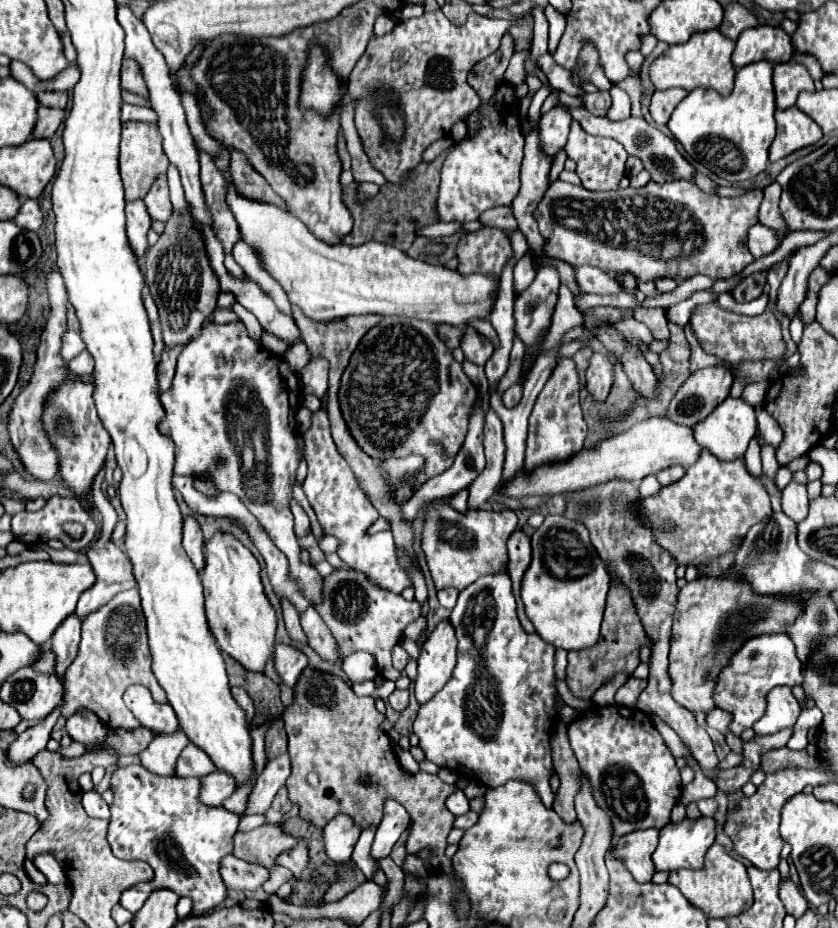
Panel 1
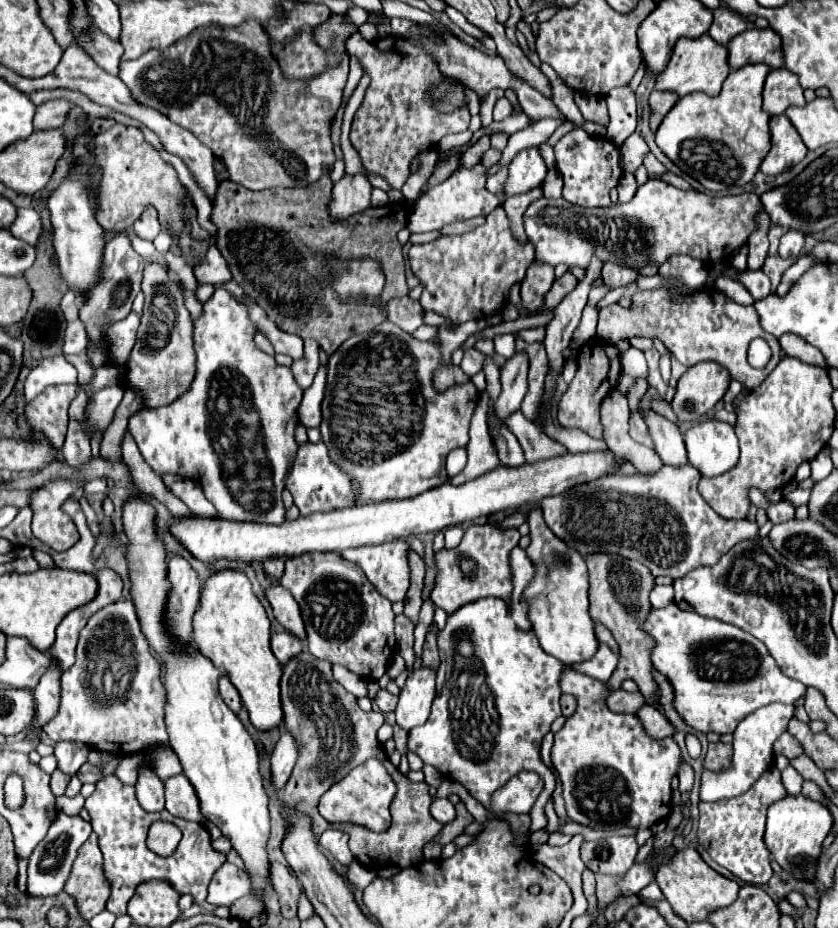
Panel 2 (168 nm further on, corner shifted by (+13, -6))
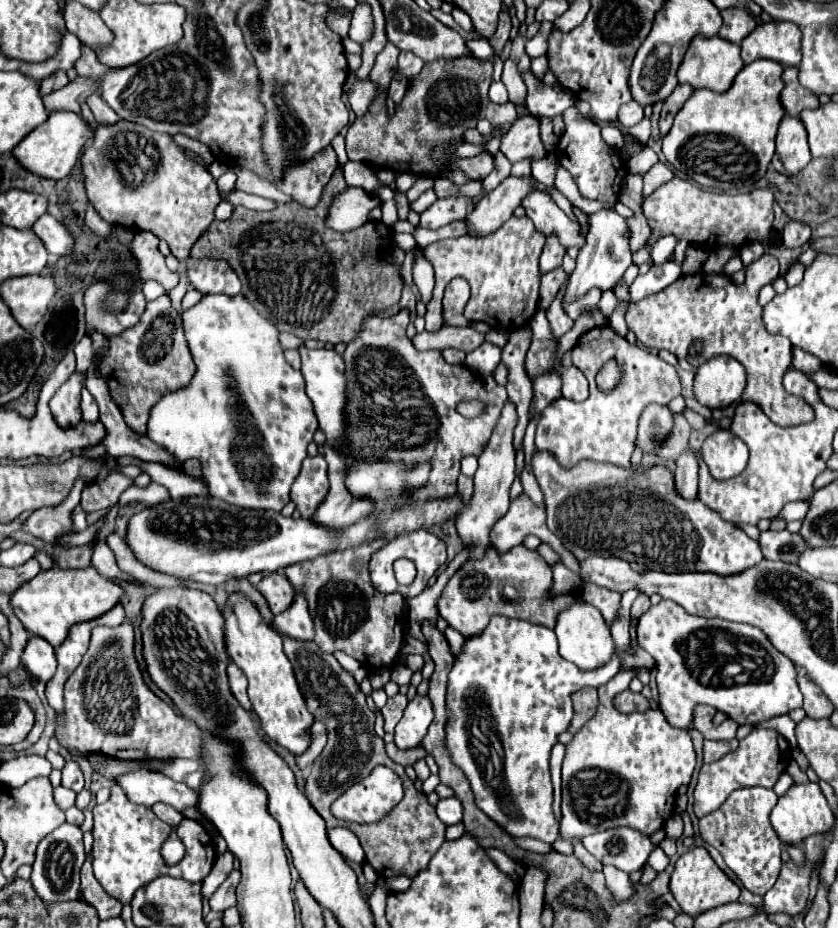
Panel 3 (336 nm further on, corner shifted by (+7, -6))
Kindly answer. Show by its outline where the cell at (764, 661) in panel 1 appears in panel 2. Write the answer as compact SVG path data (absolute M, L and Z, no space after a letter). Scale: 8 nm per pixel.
M669 604L659 610L651 610L647 620L643 622L643 630L653 638L655 646L651 650L651 662L653 668L671 682L673 686L673 706L681 720L691 726L697 732L717 732L727 734L735 732L737 724L757 708L781 702L781 704L795 704L799 698L805 696L805 686L797 680L791 680L783 676L775 660L771 660L771 654L767 648L763 648L763 642L755 640L749 632L743 632L741 628L735 628L733 624L699 616L697 612L681 610L677 604Z

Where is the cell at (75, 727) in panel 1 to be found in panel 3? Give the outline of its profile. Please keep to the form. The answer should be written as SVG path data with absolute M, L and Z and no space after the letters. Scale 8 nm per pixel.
M75 760L65 762L65 766L63 766L63 782L61 784L75 790L75 792L83 790L83 772L79 768L79 762L75 762Z

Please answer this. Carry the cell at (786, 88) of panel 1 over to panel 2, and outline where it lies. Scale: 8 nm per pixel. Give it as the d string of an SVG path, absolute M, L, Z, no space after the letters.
M787 68L771 70L763 90L763 110L771 116L783 114L789 106L805 106L803 88L793 72Z

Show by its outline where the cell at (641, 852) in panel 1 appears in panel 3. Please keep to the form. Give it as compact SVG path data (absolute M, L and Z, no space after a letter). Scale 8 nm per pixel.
M611 828L605 832L585 836L583 846L601 864L617 866L627 874L639 870L645 864L649 852L653 850L649 836L633 828Z

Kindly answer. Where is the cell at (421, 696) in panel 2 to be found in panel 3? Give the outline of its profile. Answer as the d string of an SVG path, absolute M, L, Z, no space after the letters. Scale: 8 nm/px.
M415 694L415 698L409 700L405 714L395 728L395 744L399 748L419 746L431 722L433 722L433 704L429 696Z

